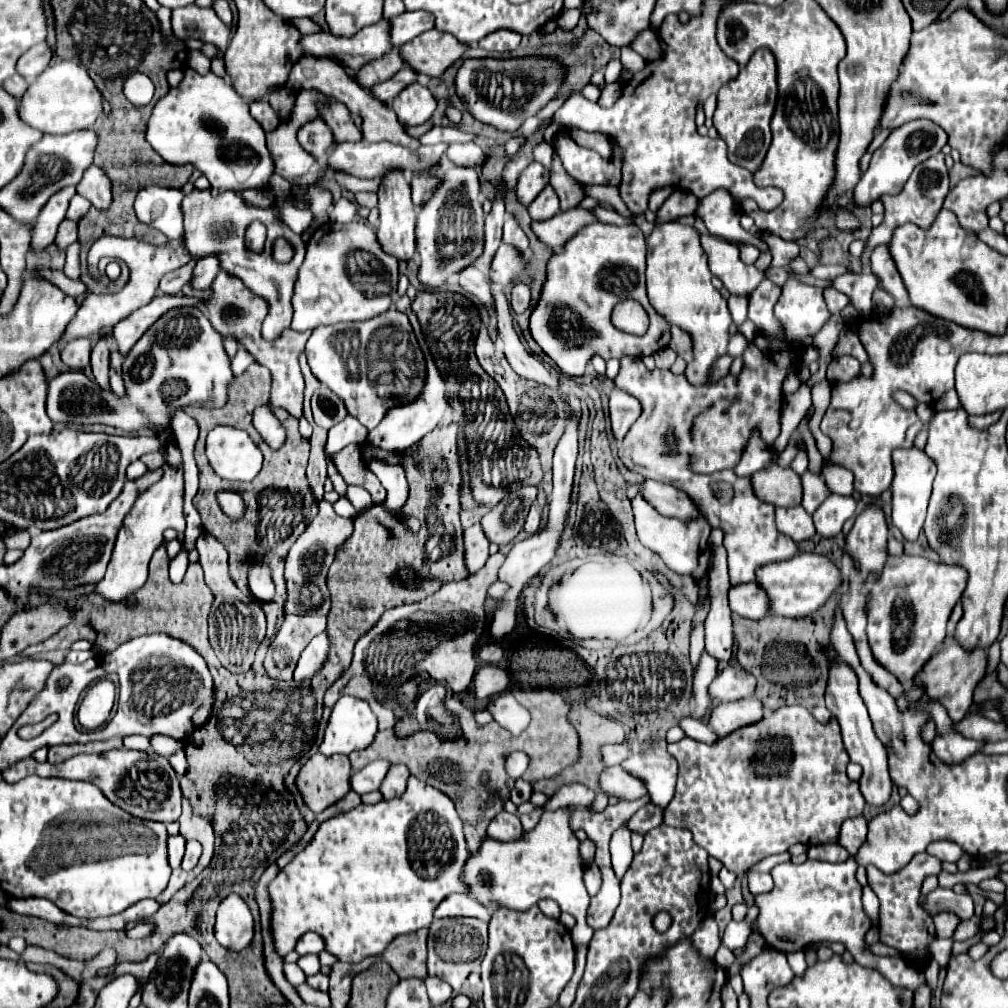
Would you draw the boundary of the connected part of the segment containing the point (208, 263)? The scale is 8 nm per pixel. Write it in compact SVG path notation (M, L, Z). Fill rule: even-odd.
M210 253L206 257L202 257L196 267L194 267L194 277L192 277L192 285L196 289L206 289L212 285L214 277L220 271L220 259L216 253Z

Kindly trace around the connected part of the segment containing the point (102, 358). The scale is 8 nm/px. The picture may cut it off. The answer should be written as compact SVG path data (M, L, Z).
M106 337L98 339L98 343L92 349L92 361L90 361L92 373L94 373L94 381L102 387L110 391L110 349L106 343Z

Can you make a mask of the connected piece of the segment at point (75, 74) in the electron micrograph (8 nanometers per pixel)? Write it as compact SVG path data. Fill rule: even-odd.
M74 61L52 63L36 81L30 83L26 95L20 101L20 117L34 129L44 133L64 135L78 129L88 129L102 115L102 93L88 77L86 69Z

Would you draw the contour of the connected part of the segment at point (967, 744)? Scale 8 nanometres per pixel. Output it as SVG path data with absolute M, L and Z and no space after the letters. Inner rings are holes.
M916 701L910 707L920 707L923 711L932 713L932 719L936 723L937 735L932 743L934 753L946 761L946 763L960 763L972 755L976 755L982 747L984 741L974 741L974 739L966 739L962 737L956 729L954 729L954 721L948 717L946 709L940 703L921 703Z

